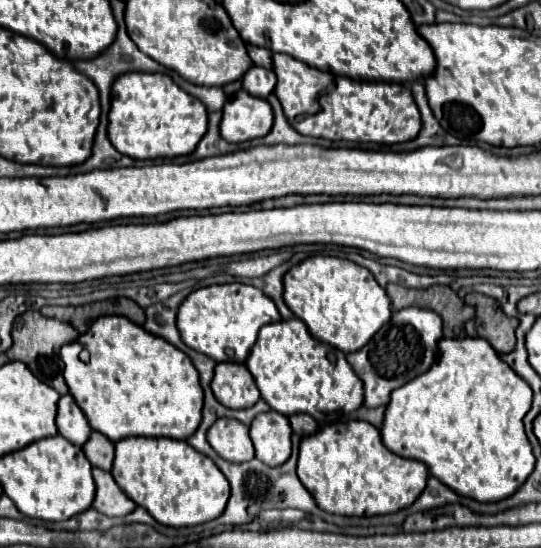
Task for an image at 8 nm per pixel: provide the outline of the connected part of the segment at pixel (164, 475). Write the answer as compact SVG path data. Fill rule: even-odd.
M122 439L116 443L112 477L136 505L150 511L158 523L170 527L212 521L224 513L230 497L230 483L214 461L176 439Z

